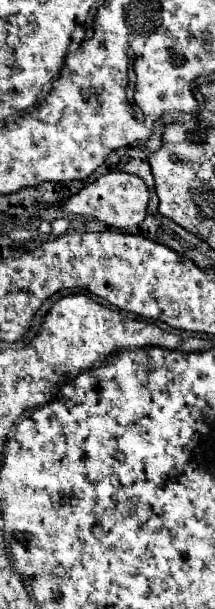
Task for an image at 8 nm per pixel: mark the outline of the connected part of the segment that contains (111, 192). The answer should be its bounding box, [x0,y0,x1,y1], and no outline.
[62,172,150,228]

